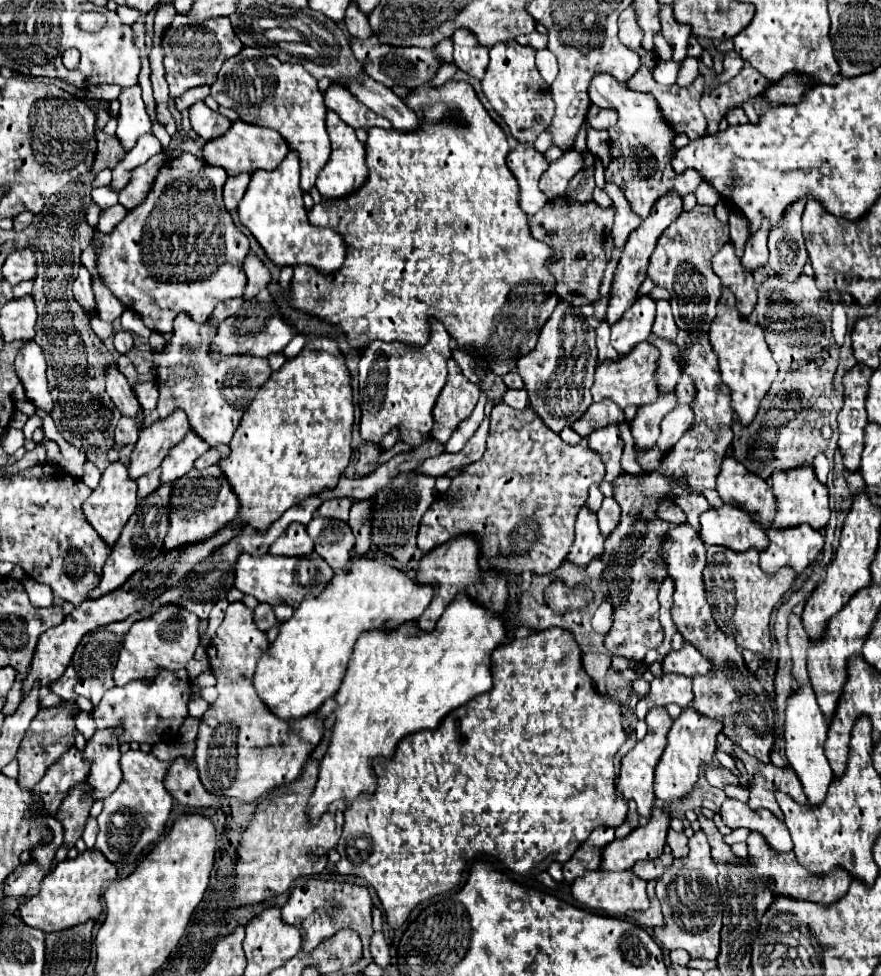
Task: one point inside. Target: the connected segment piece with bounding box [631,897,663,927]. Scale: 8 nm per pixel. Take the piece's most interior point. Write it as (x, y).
(652, 917)

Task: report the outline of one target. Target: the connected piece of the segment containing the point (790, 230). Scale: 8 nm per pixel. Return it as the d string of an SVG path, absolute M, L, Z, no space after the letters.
M805 201L787 209L783 227L769 233L769 267L775 275L795 281L807 263L807 251L801 233L801 215Z

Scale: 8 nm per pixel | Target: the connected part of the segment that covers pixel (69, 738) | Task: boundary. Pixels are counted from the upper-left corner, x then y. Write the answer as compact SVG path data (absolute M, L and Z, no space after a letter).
M63 701L61 705L57 707L49 707L49 709L41 709L37 713L37 717L31 721L23 741L21 741L21 747L19 747L19 755L17 755L17 761L19 761L19 777L17 777L17 783L19 787L31 791L35 787L35 783L39 783L45 775L45 771L65 753L69 751L71 747L75 747L75 735L77 735L77 729L75 729L75 723L73 723L73 717L79 713L79 707L75 701Z

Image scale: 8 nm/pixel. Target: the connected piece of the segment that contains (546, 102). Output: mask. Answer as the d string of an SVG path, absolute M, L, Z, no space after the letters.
M515 41L497 43L495 47L491 47L489 57L491 61L481 81L481 89L487 101L505 121L513 139L517 139L519 143L533 143L539 133L547 129L547 123L551 123L551 111L555 111L549 85L543 81L535 67L535 49L519 47L519 43Z

